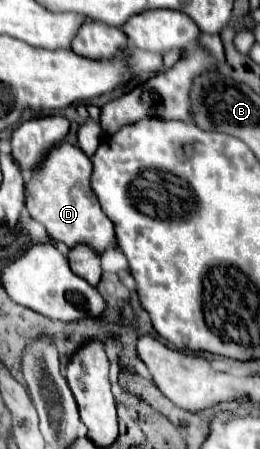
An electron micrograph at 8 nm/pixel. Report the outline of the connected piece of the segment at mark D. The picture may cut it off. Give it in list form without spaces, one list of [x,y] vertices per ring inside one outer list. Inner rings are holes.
[[[68,142],[52,146],[42,158],[42,166],[26,178],[26,210],[46,228],[52,240],[64,242],[70,248],[86,242],[88,246],[94,246],[94,250],[104,252],[116,248],[114,226],[102,212],[96,194],[90,190],[90,170],[92,162],[78,146]]]

